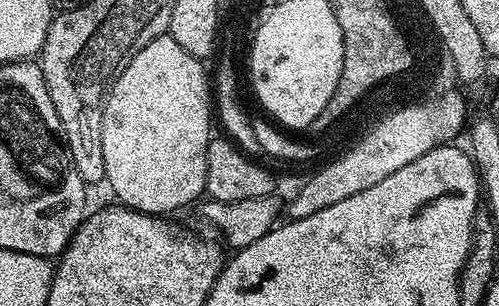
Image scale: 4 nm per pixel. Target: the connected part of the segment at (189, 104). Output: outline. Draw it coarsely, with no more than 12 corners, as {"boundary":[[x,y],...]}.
{"boundary":[[162,36],[105,100],[105,182],[169,216],[206,193],[211,78]]}

